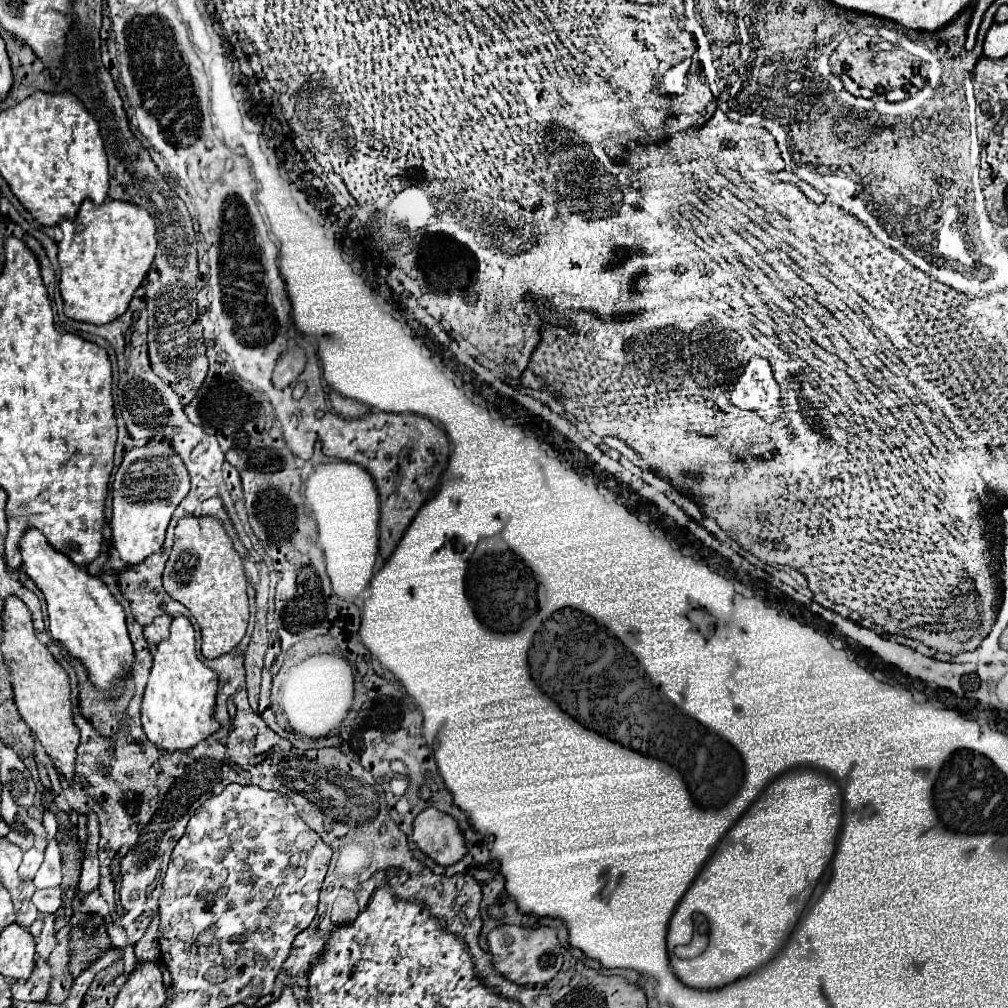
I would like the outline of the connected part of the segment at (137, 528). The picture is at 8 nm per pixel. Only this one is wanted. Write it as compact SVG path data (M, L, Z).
M148 441L126 451L114 475L112 501L112 547L126 565L138 565L148 555L162 549L164 533L174 509L188 495L190 479L182 459L170 449L168 441Z

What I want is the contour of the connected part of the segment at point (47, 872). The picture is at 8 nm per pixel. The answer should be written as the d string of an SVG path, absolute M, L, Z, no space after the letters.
M52 839L44 853L44 863L40 865L34 885L36 887L58 887L62 881L62 867L60 867L60 849L56 839Z

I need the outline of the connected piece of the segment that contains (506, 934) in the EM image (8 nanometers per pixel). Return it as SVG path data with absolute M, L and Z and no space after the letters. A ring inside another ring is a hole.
M500 925L488 933L488 949L494 957L494 969L516 985L546 985L562 967L562 947L552 927L516 927Z

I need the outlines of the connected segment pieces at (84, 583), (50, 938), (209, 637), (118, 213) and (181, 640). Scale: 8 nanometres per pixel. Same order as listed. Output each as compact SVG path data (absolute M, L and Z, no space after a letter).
M28 529L20 539L20 551L26 575L46 597L48 631L52 639L60 641L62 647L86 667L88 681L96 691L106 693L110 701L118 699L126 689L134 663L134 649L126 631L122 605L100 577L90 575L66 555L54 551L40 531Z
M44 913L44 915L40 915L40 919L44 921L44 927L42 927L42 933L36 939L36 953L42 959L48 959L48 955L54 949L54 943L56 943L56 939L54 939L54 915Z
M182 517L176 525L174 547L164 569L166 593L190 609L202 631L202 655L216 659L230 653L248 627L246 575L222 523L212 517Z
M90 199L82 203L78 215L74 221L62 219L62 241L58 243L58 263L60 263L60 293L64 299L64 313L66 317L74 321L84 321L92 325L106 325L108 321L114 321L120 317L134 295L134 291L140 287L142 279L146 277L154 253L156 253L156 227L154 219L146 209L126 203L126 201L114 201L106 199L102 205L92 203Z
M178 615L172 619L170 623L170 637L160 641L152 659L152 669L148 675L148 683L146 683L146 691L142 697L142 727L146 731L146 737L160 745L160 749L166 751L186 751L190 747L194 747L200 739L206 739L208 735L212 735L214 731L220 729L220 725L212 719L212 709L214 709L214 697L218 691L218 675L208 669L204 663L200 663L200 659L196 657L196 649L194 649L194 629L192 623L188 621L188 617Z

